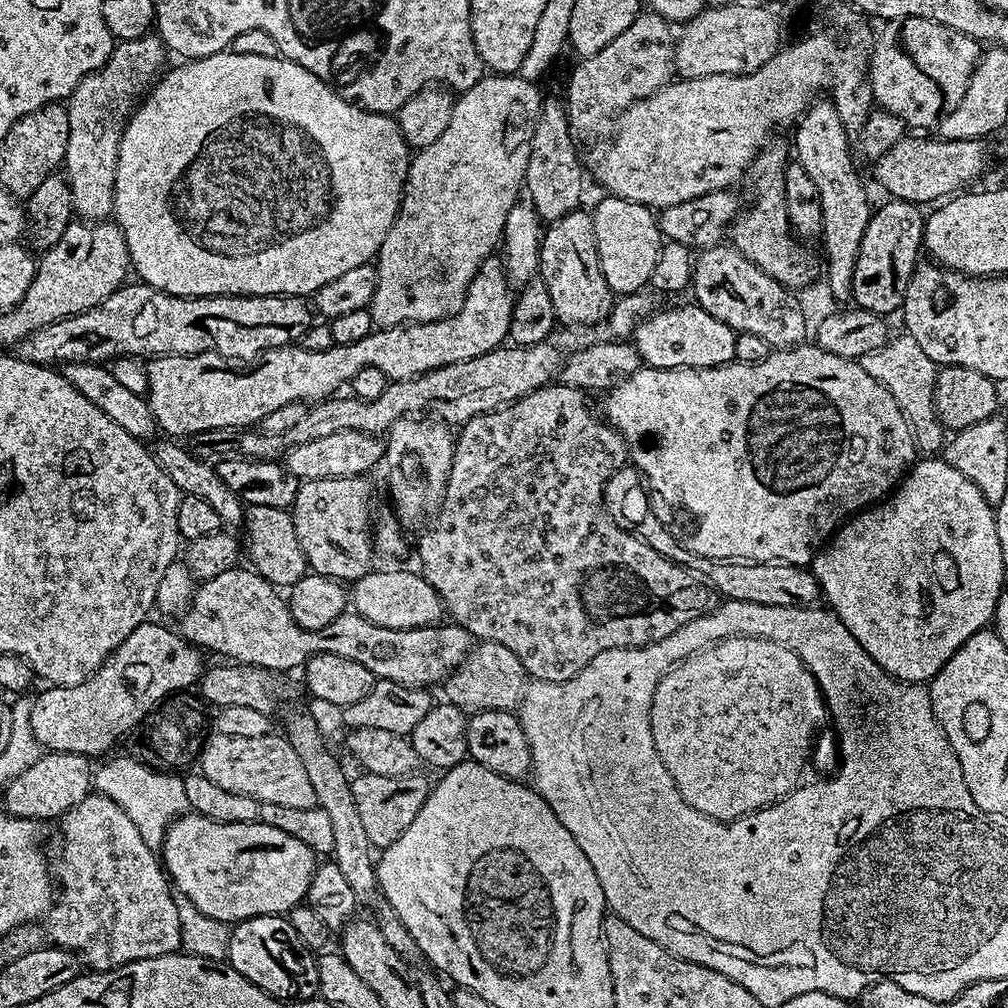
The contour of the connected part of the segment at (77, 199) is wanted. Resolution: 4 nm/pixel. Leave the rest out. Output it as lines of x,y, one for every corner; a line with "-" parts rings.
149,34
134,40
121,40
108,55
108,60
98,70
82,78
66,101
70,130
66,138
66,154
62,165
68,181
72,211
81,221
104,222
113,215
116,206
116,159
120,139
124,137
124,125
141,103
142,97
155,85
165,67
166,49
159,36

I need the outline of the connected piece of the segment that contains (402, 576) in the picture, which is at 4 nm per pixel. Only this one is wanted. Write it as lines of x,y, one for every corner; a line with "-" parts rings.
369,570
362,578
358,578
350,588
350,608
351,611
357,612
362,618
374,622
378,626
386,626
394,630
403,628
427,628
435,625
442,616
442,605
440,595
426,582
419,571
413,572
376,572

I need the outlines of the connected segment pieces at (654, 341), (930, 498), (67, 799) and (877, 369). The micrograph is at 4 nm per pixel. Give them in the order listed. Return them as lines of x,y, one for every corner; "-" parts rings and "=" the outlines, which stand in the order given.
695,302
677,308
653,311
641,320
634,333
634,343
641,361
649,368
717,368
736,360
734,342
737,333
718,322
=
920,458
913,463
910,471
903,477
902,483
891,493
890,498
869,507
867,510
857,512
855,516
845,520
832,533
824,547
812,559
810,571
820,584
823,599
825,601
828,599
826,601
827,607
835,612
846,626
846,630
850,630
850,634
854,634
856,641
866,650
866,654
870,654
870,658
874,658
874,662
878,662
878,666
883,672
888,672
896,679
905,682
928,682
933,676
940,673
940,667
969,638
987,625
984,624
987,620
989,623
993,619
996,602
1005,587
1004,572
1006,572
1006,566
1002,562
1002,546
998,546
996,513
993,505
988,504
986,498
982,498
978,486
974,486
974,482
962,478
962,474
958,474
958,470
954,470
949,464
945,464
943,459
=
45,751
36,759
34,766
22,770
22,774
15,776
9,784
3,785
3,811
7,812
10,816
17,816
23,820
35,820
37,822
45,822
44,820
59,821
60,817
76,806
82,798
90,795
90,789
94,784
94,772
91,767
88,769
88,764
89,761
78,754
=
907,334
889,339
878,350
870,350
870,354
862,354
858,363
870,378
874,378
892,395
894,402
902,410
902,414
908,420
908,426
912,432
913,441
921,453
936,454
941,451
946,436
942,431
939,420
936,419
936,411
932,409
932,391
936,381
938,366
914,342
914,338

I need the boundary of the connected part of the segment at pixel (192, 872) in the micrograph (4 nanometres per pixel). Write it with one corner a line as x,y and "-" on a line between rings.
189,811
183,816
176,817
164,832
162,867
169,881
174,885
175,891
177,893
180,891
181,894
184,895
183,899
187,901
187,903
193,904
202,914
206,914
215,920
239,922
247,920
250,916
287,914
295,904
301,903
308,895
308,887
312,881
312,873
315,872
318,867
318,856
317,853
312,851
310,846
306,846
306,842
298,842
298,838
286,834
286,830
278,830
269,824
261,824
259,822
253,822
251,824
223,824
217,820
199,816
197,812

